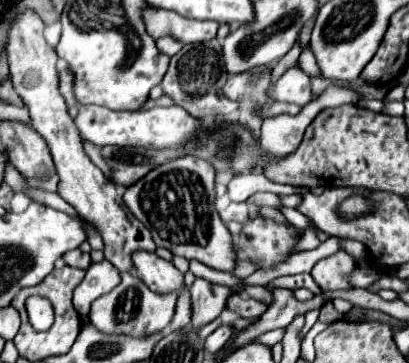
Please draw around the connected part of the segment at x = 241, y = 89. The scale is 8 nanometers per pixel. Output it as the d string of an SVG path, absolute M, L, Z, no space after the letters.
M266 64L248 72L230 74L224 86L224 96L240 102L240 124L245 128L250 128L252 135L258 141L262 120L253 114L253 110L257 105L267 103L271 75L272 66Z

